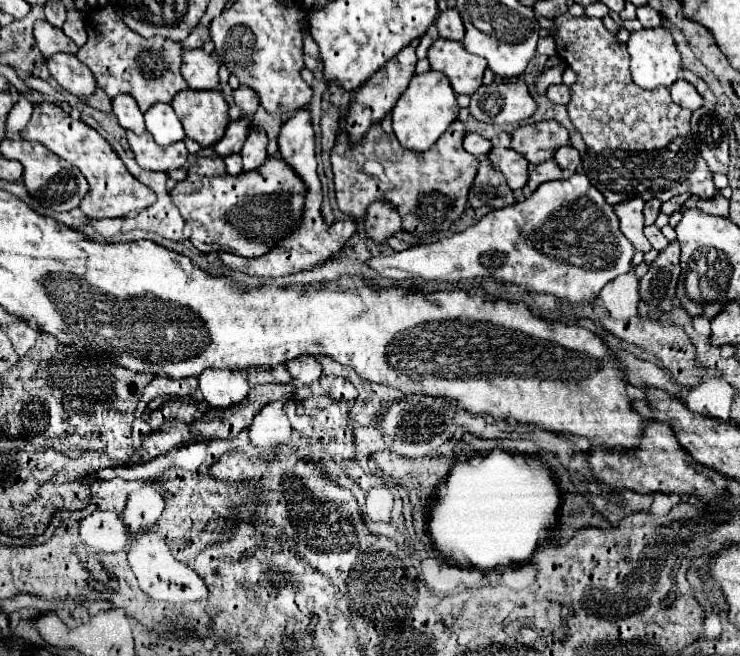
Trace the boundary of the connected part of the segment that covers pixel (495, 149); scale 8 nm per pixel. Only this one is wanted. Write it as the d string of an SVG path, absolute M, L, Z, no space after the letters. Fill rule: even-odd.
M502 132L494 140L494 146L492 146L488 158L492 160L494 168L502 170L502 174L506 176L508 186L512 190L526 186L526 182L528 182L528 160L524 160L524 156L512 148L508 132Z

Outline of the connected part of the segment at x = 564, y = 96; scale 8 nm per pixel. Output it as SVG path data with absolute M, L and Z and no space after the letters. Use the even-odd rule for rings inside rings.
M556 84L556 86L550 86L546 90L546 96L554 104L568 104L570 102L570 88L564 86L564 84Z

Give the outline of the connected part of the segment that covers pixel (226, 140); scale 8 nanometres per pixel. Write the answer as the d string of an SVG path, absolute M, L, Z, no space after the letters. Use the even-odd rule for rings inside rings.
M238 118L234 122L230 122L224 138L214 146L214 150L220 154L220 156L230 156L234 152L240 152L244 140L248 138L248 132L252 128L252 118Z

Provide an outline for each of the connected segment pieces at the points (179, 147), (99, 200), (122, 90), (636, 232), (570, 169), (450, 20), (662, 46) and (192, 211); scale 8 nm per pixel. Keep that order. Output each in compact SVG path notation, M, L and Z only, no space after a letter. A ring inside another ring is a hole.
M126 132L130 150L134 152L134 160L140 168L152 170L152 172L170 172L176 168L182 168L188 160L188 150L184 142L176 142L168 148L158 146L148 132L142 136L136 136L132 132Z
M42 102L34 106L34 114L22 130L22 136L24 140L36 140L44 144L50 152L80 168L90 184L88 194L80 202L80 208L88 218L126 218L156 202L156 194L148 186L140 184L134 176L128 176L124 162L94 128L90 128L82 120L72 120L68 112L52 102Z
M112 4L96 6L84 12L84 26L88 40L84 46L80 46L76 56L92 70L98 86L108 94L108 98L116 98L118 94L132 94L140 110L146 112L156 102L170 104L176 92L188 88L180 74L182 46L178 42L162 36L138 36L120 20Z
M636 198L636 200L626 200L626 202L616 204L614 212L620 218L620 230L634 244L634 248L640 252L648 252L652 246L648 244L648 240L642 232L642 228L644 228L642 208L644 208L644 200Z
M562 146L556 150L556 162L566 174L574 174L580 166L580 152L574 146Z
M448 8L440 14L438 20L438 34L446 40L462 40L464 38L464 24L456 8Z
M642 28L638 32L630 34L628 40L628 52L630 52L630 72L634 82L644 88L644 90L654 90L658 86L672 86L682 72L682 64L680 64L680 52L676 50L674 38L666 28Z
M196 158L188 178L178 182L170 196L186 224L190 224L190 242L200 252L232 252L256 258L300 224L306 200L304 190L304 182L280 158L268 158L260 168L240 176L226 174L222 158Z

